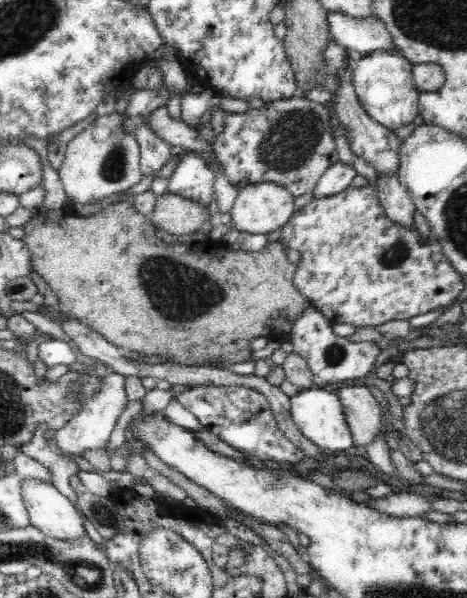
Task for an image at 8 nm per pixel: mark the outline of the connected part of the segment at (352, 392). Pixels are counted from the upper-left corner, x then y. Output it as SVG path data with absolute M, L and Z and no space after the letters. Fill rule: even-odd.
M347 386L338 391L353 445L366 448L380 436L381 413L369 386Z

